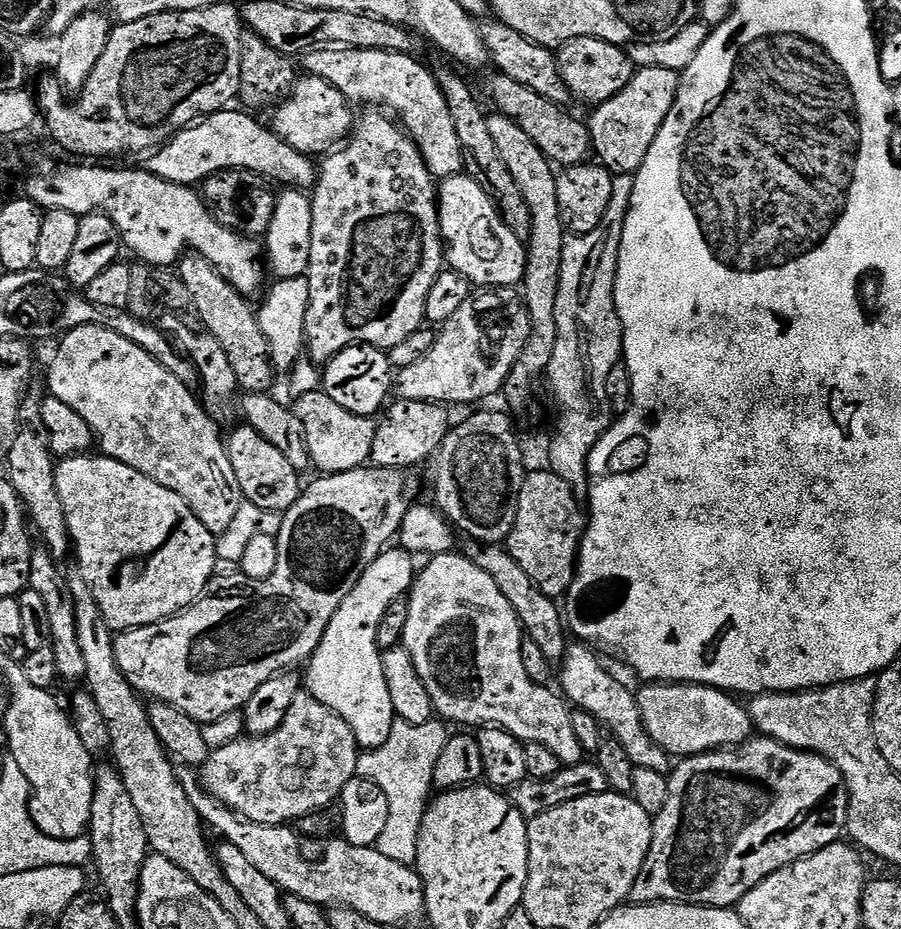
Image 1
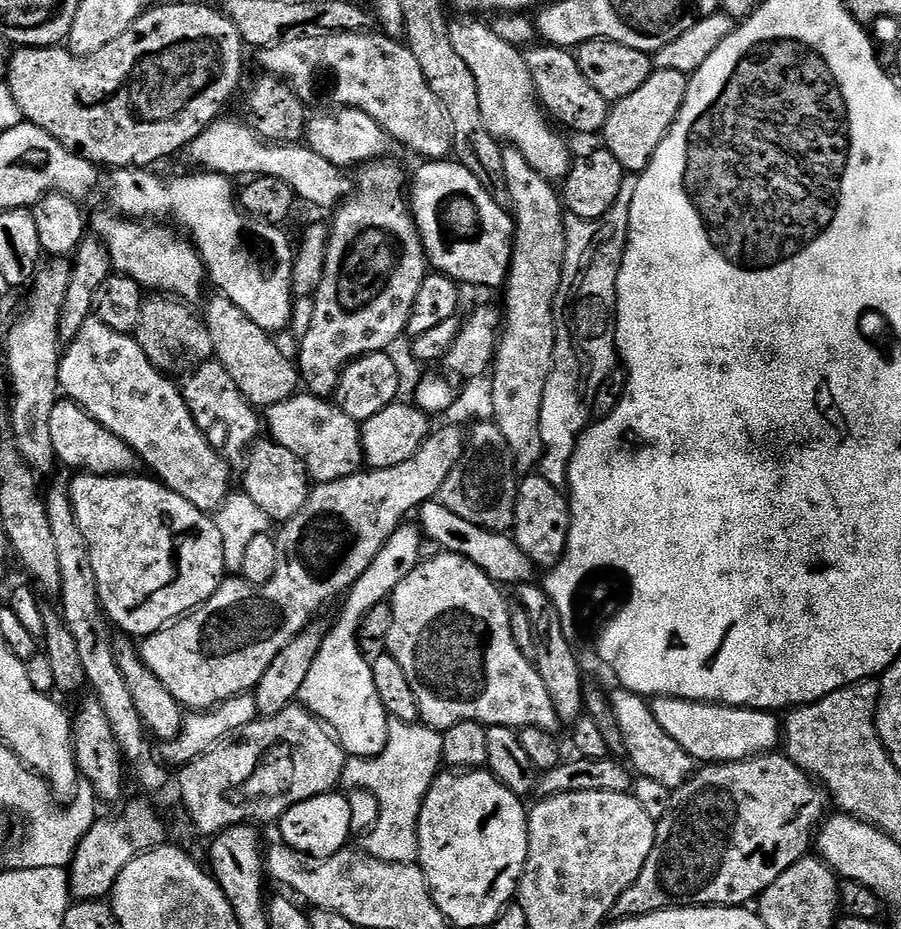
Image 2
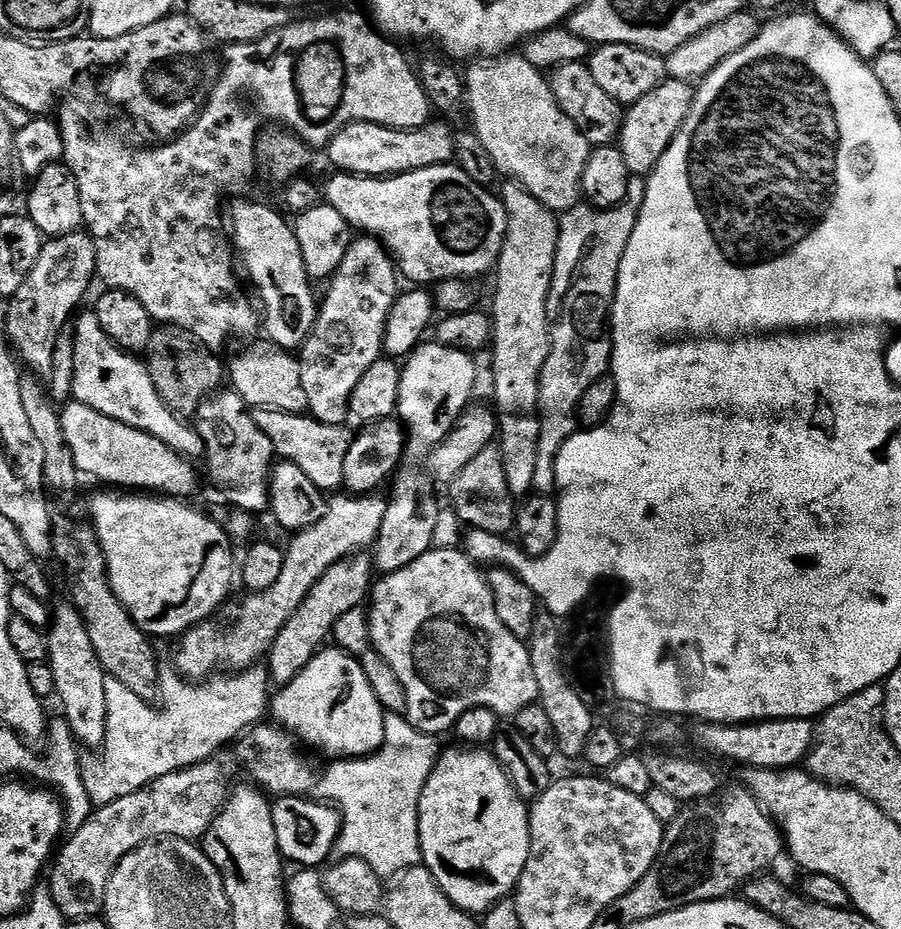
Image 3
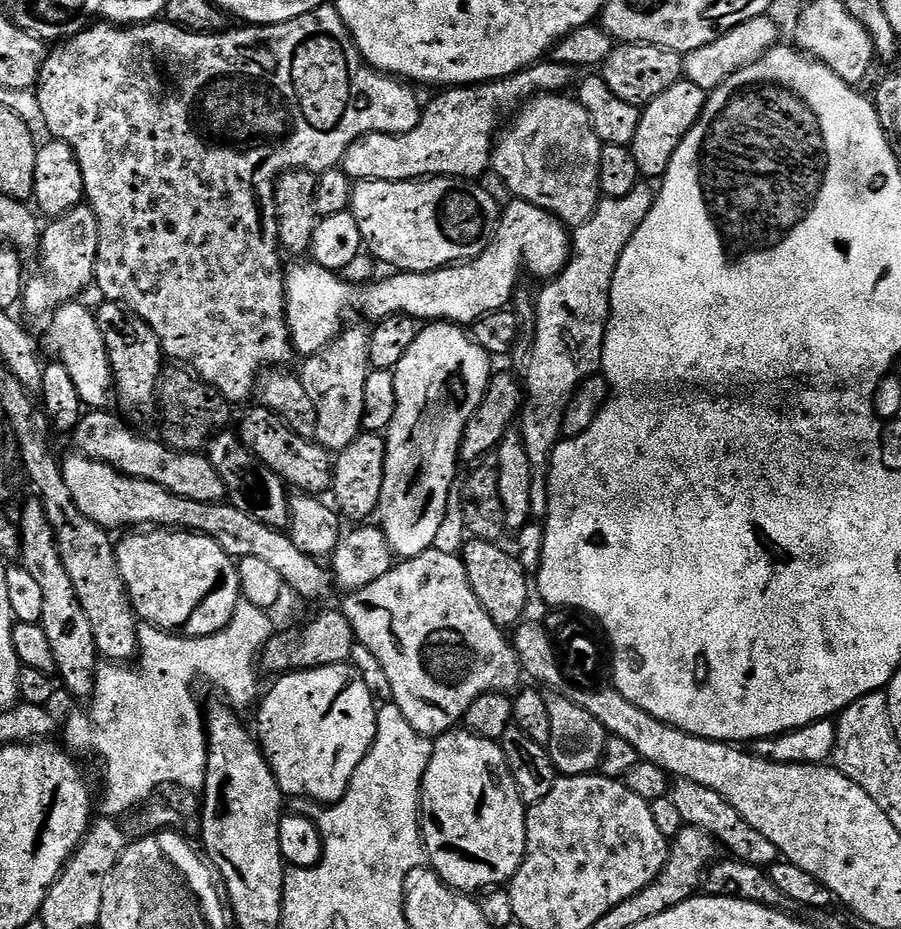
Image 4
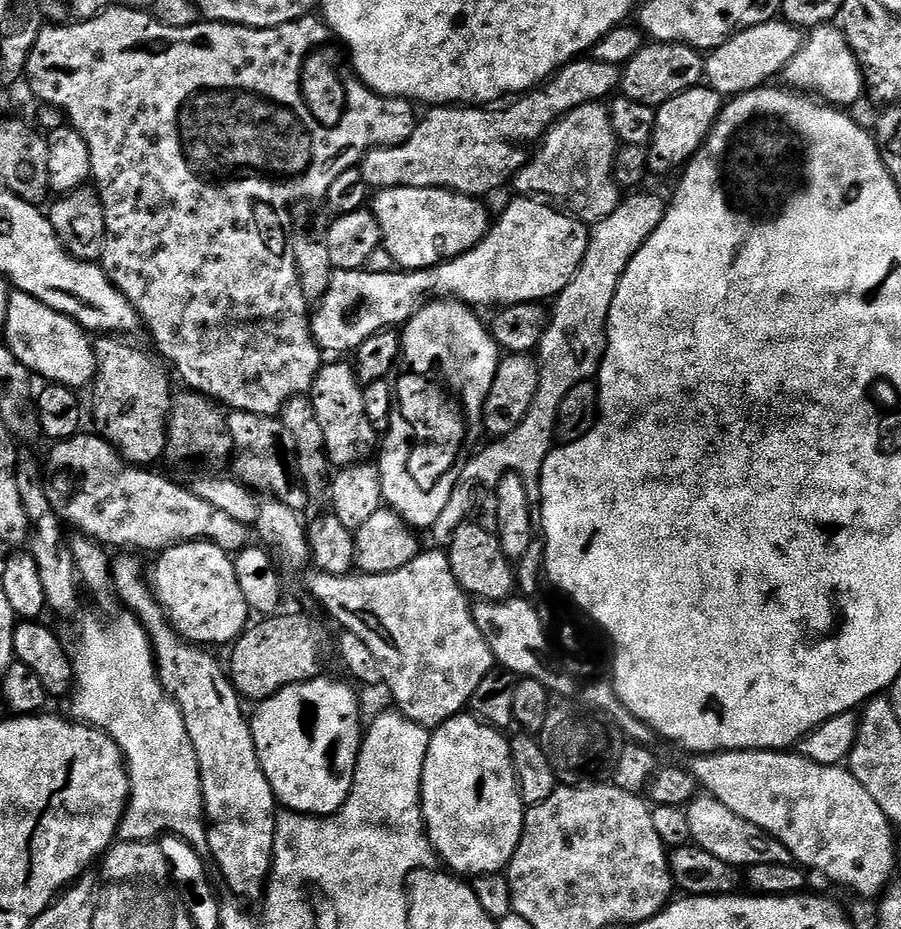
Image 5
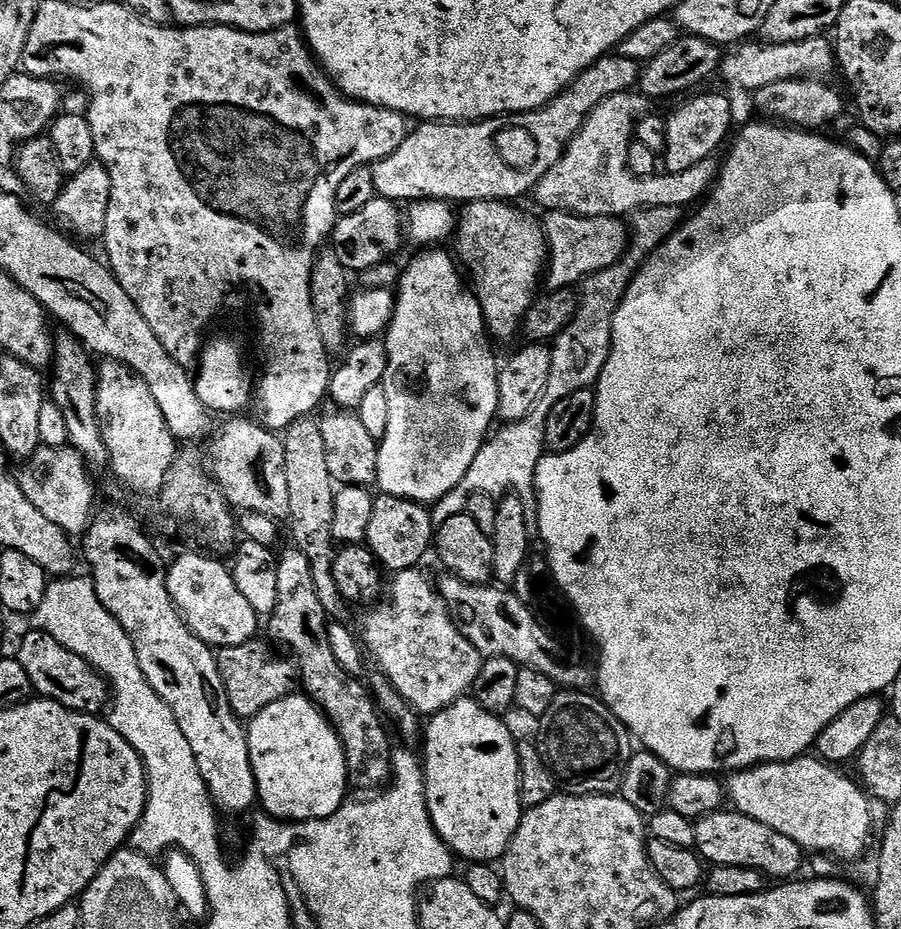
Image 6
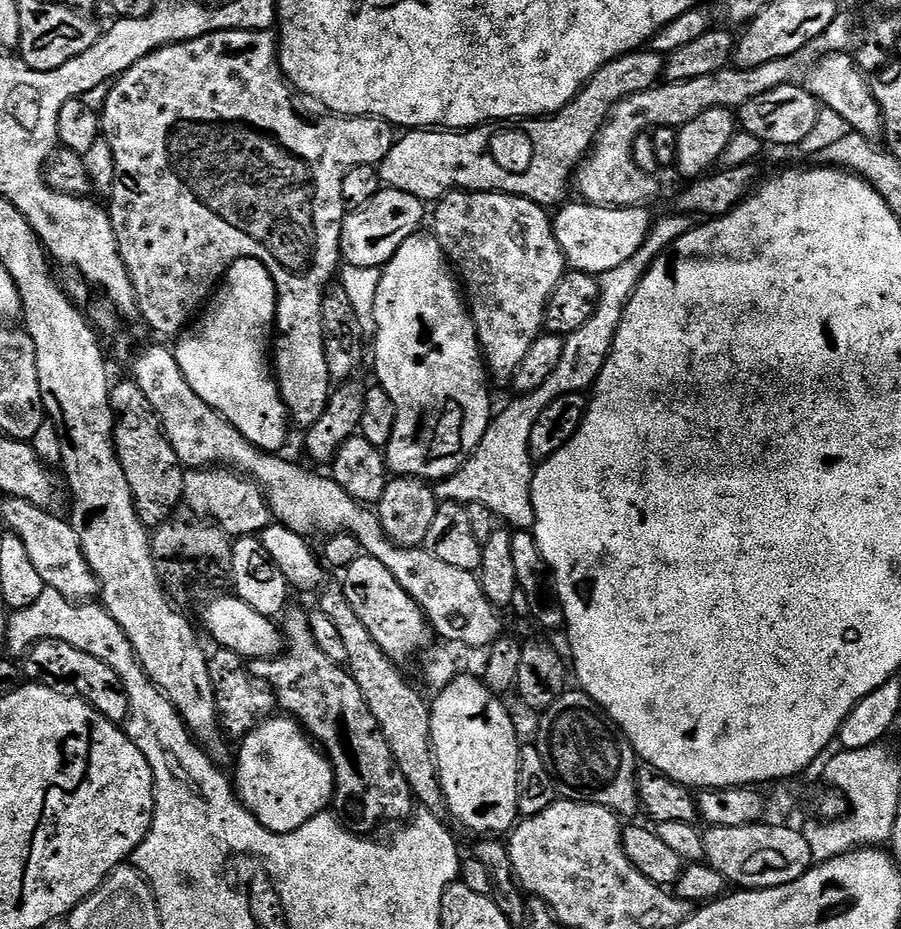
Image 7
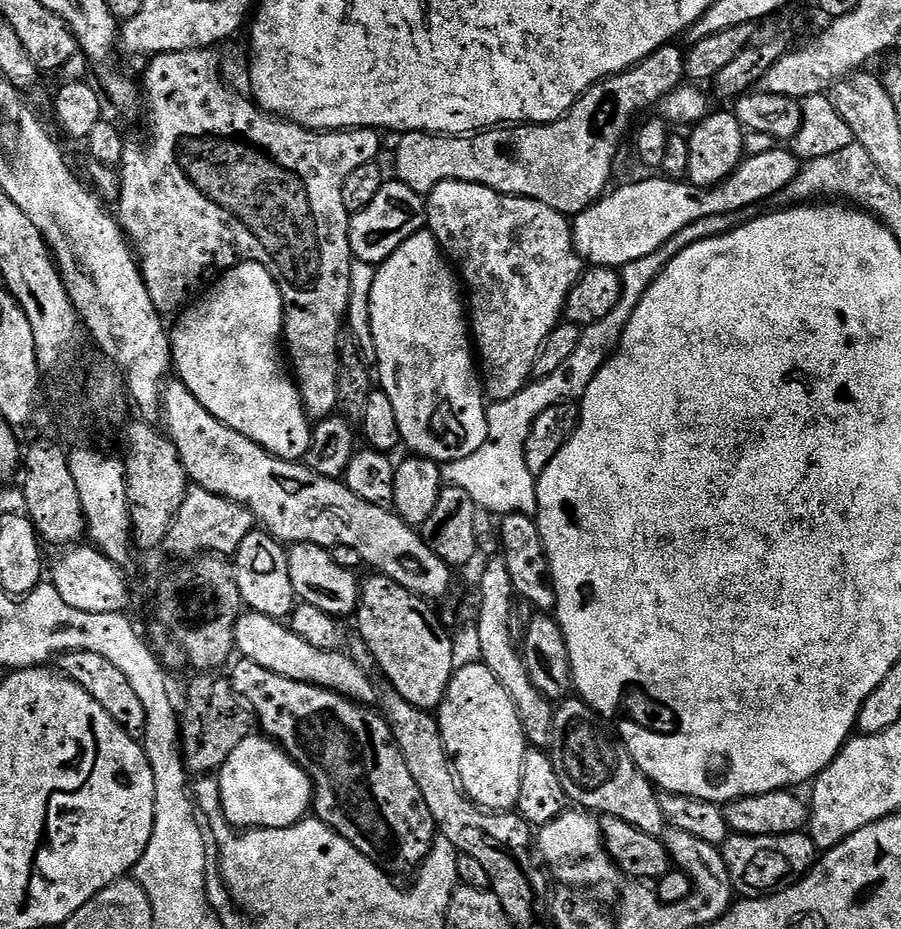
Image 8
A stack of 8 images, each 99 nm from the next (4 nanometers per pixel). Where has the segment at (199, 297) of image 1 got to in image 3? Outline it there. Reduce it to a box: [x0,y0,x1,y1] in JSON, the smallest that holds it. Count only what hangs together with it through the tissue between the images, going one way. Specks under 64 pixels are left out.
[226,343,308,414]

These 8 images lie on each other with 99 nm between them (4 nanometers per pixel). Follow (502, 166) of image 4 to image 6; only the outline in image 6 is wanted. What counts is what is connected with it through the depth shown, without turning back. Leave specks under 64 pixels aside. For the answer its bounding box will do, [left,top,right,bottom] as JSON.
[534,91,718,218]

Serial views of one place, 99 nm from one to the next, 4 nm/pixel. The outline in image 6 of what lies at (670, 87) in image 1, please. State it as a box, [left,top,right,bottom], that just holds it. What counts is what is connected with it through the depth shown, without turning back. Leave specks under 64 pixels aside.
[662,91,733,174]

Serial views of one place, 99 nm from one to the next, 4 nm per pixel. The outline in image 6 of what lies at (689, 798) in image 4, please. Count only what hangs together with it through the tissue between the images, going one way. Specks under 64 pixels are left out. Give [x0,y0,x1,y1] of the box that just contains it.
[694,810,806,882]

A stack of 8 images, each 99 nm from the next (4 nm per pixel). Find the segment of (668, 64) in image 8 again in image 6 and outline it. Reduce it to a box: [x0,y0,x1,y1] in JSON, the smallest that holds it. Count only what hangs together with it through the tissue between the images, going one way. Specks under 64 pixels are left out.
[371,54,641,202]

